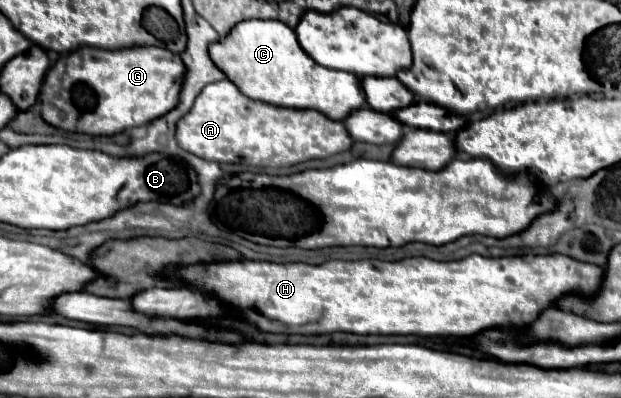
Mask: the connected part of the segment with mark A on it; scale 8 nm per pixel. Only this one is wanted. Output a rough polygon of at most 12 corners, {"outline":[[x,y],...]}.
{"outline":[[206,86],[176,124],[212,162],[292,166],[350,148],[318,110]]}

